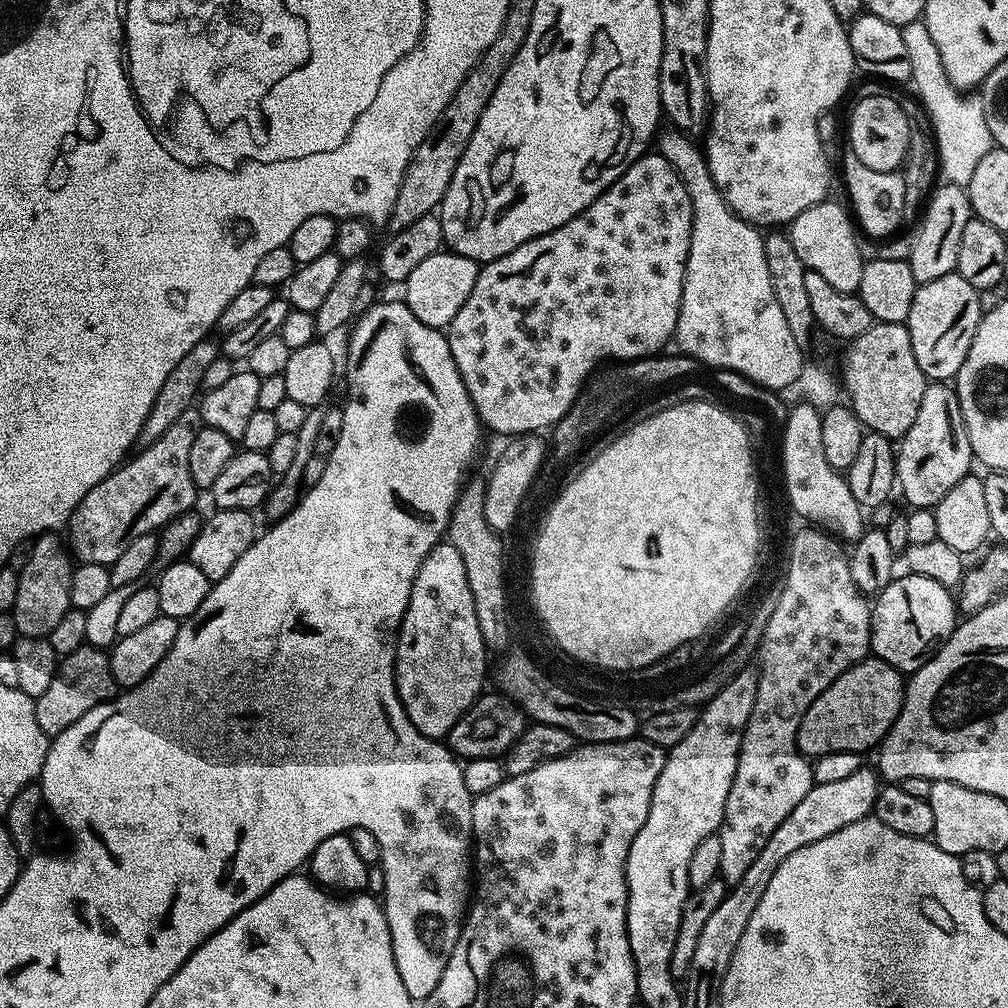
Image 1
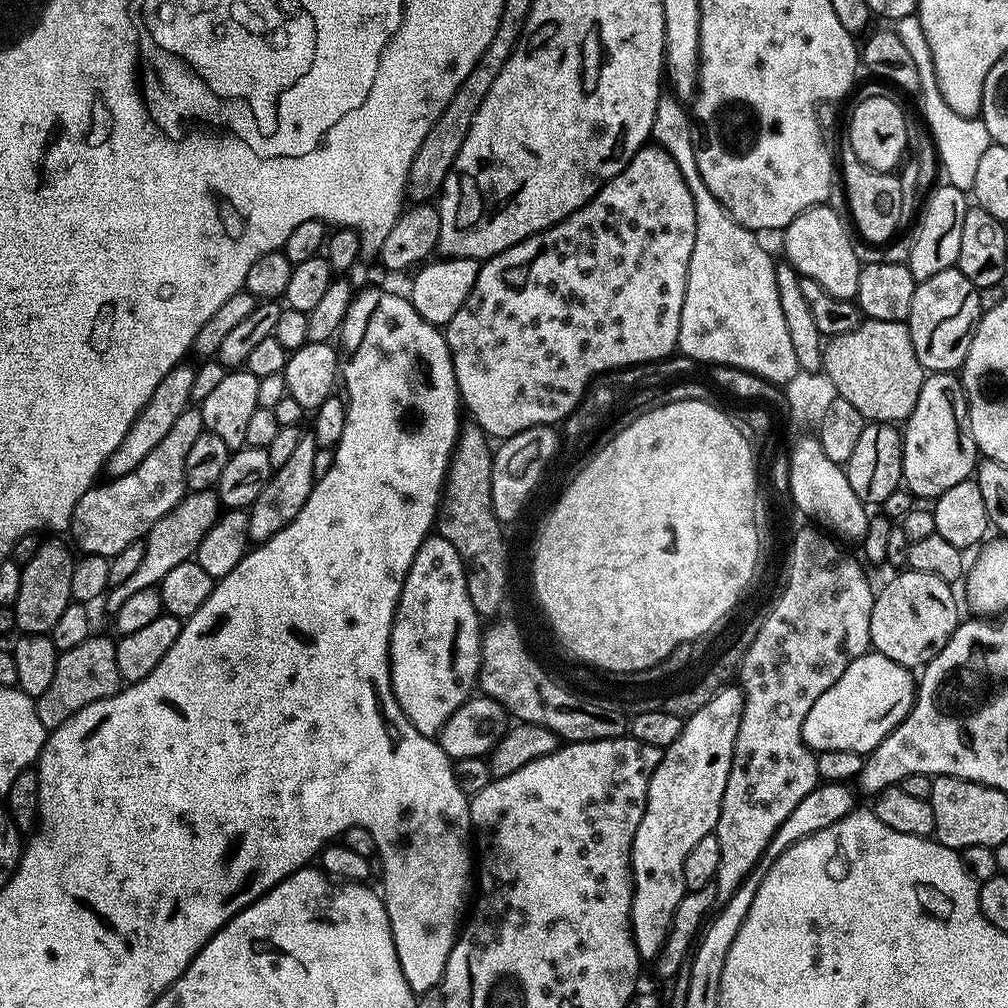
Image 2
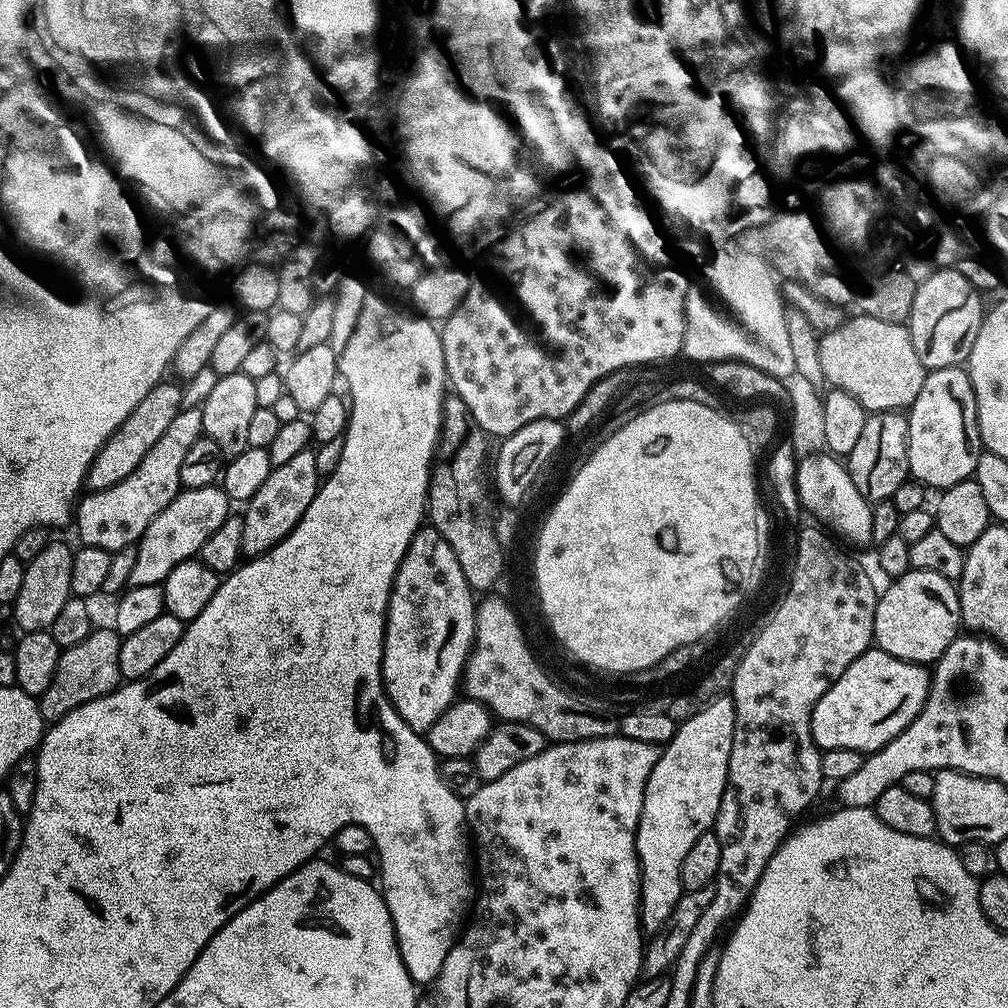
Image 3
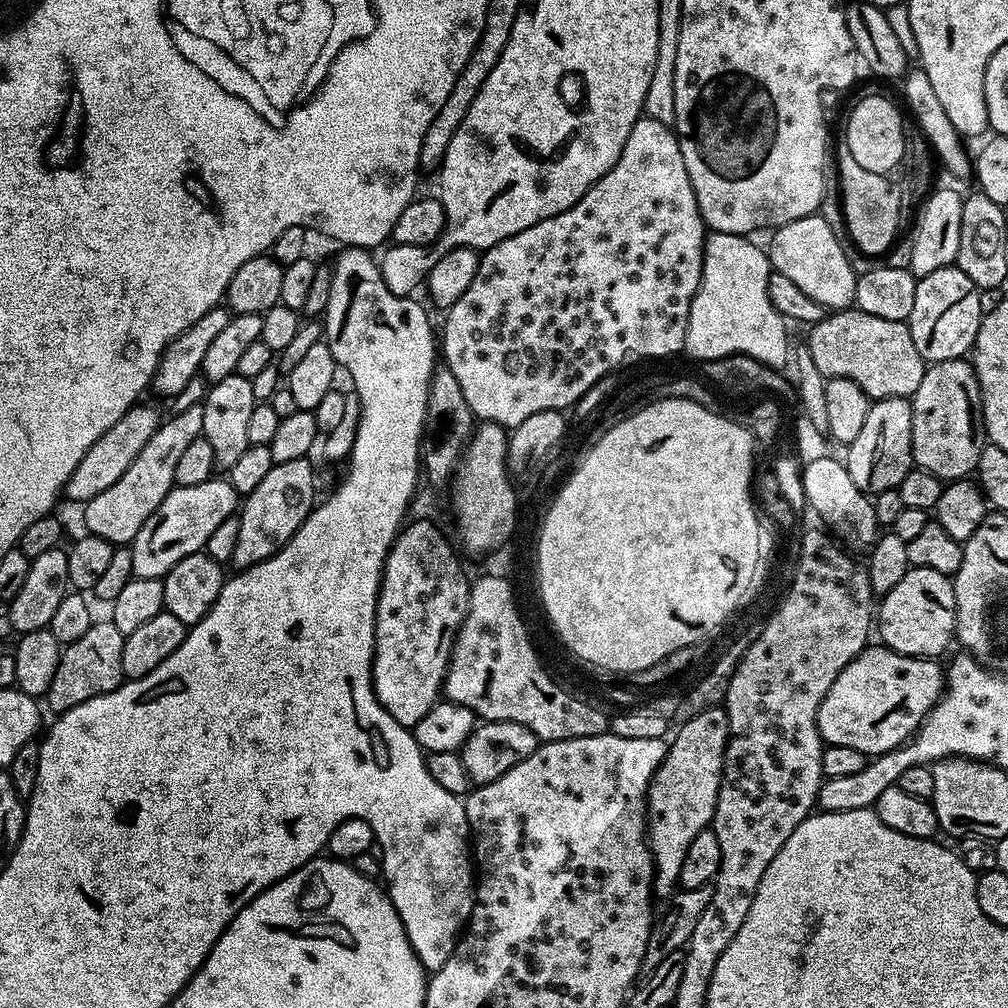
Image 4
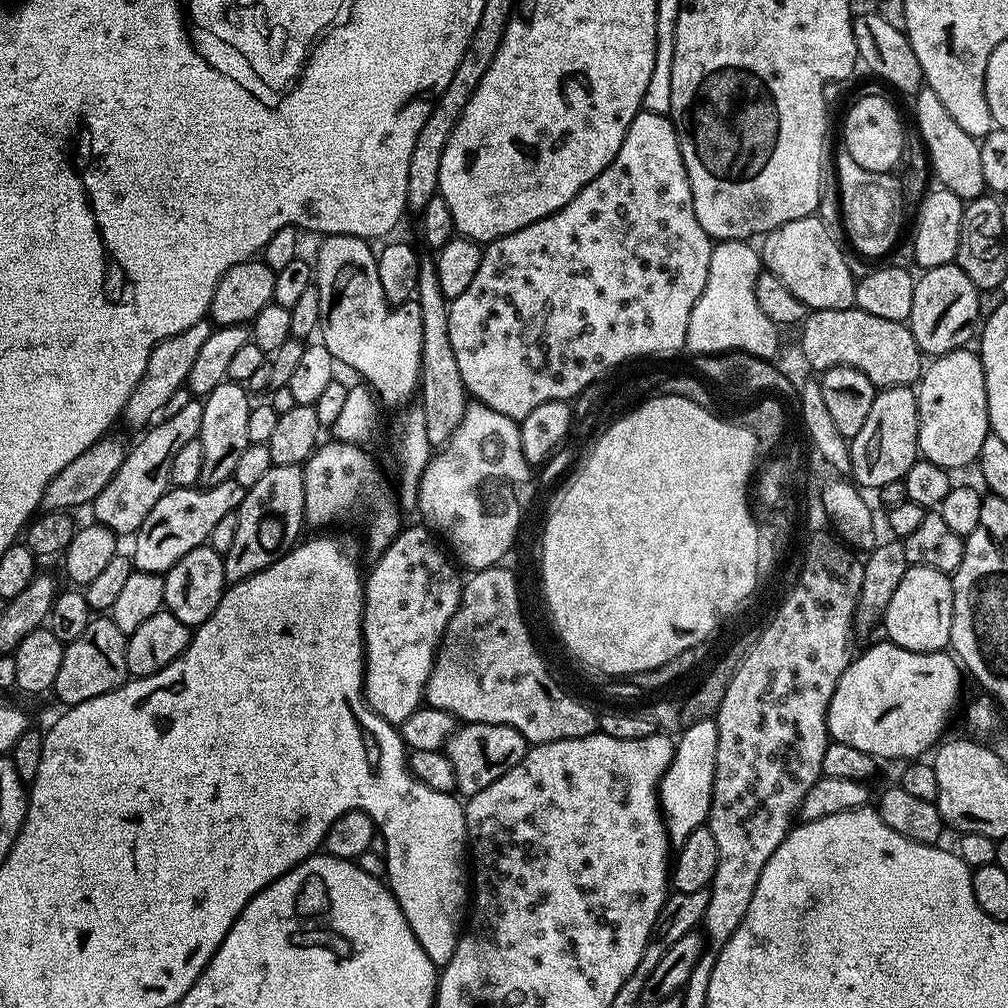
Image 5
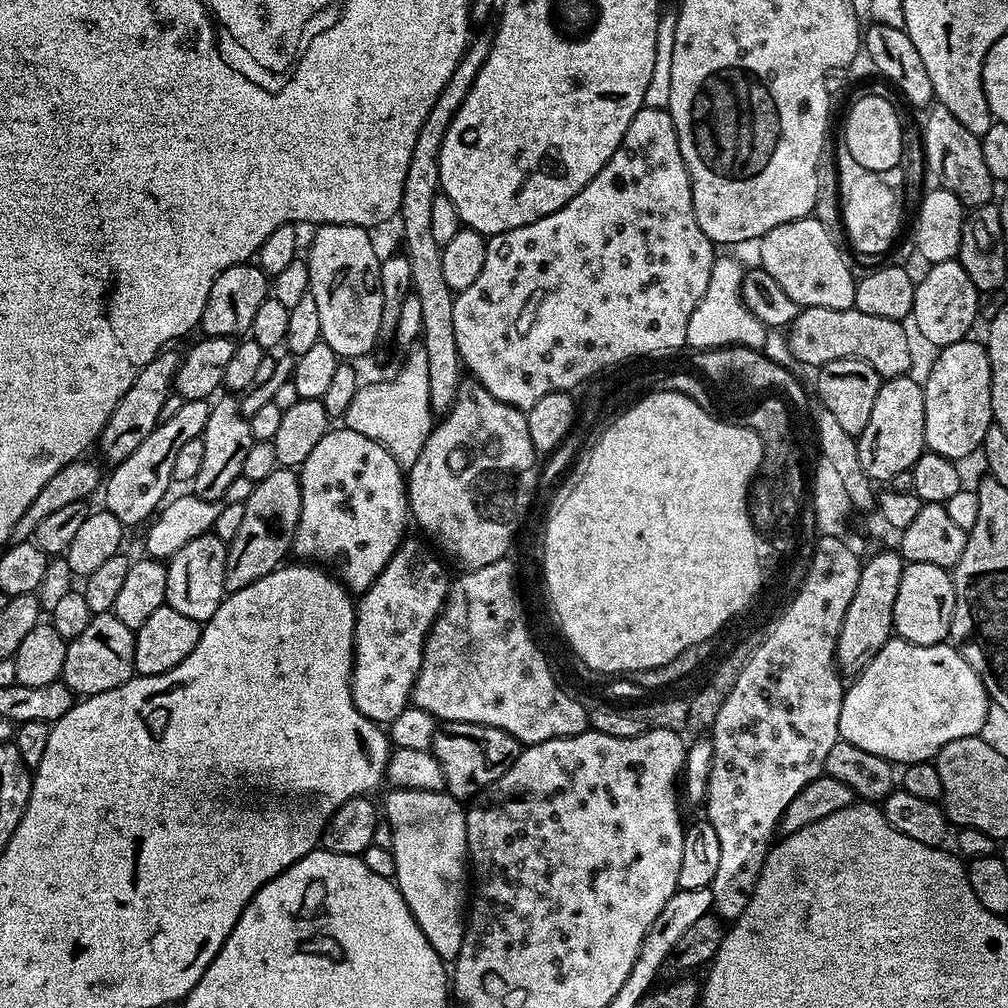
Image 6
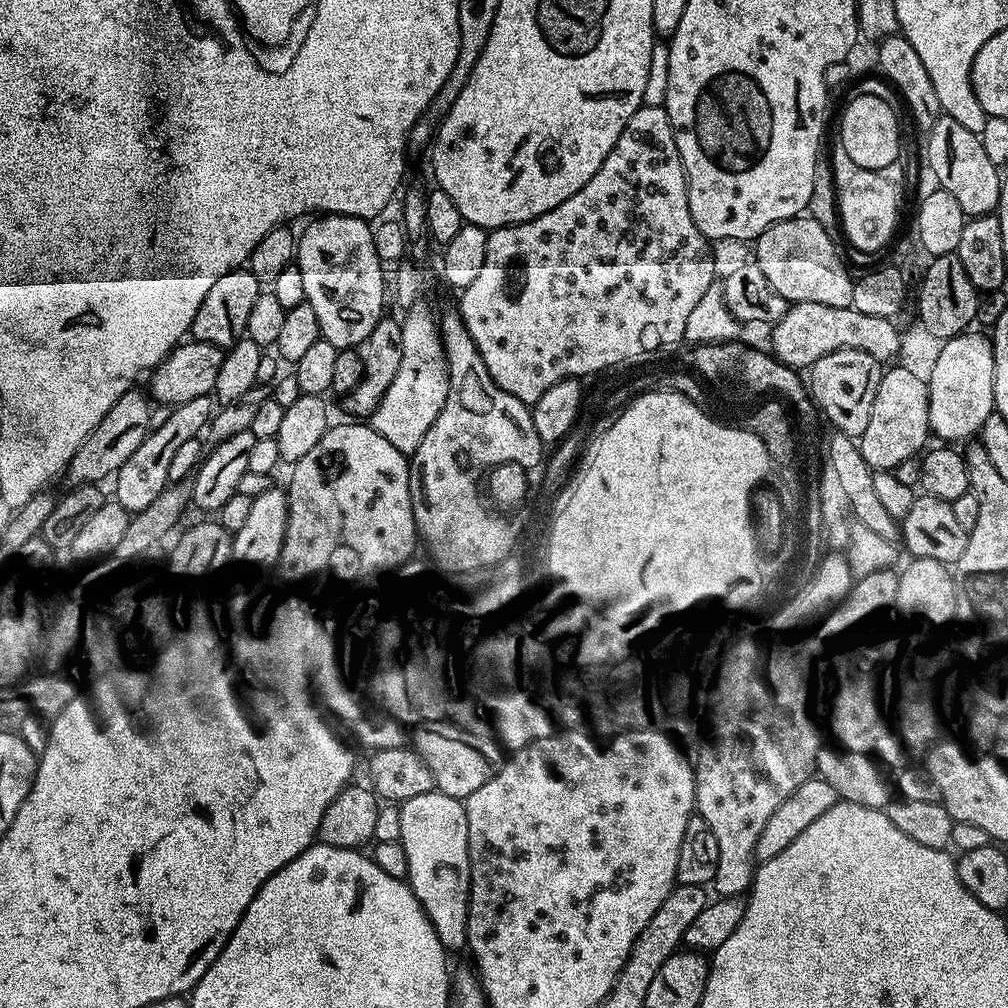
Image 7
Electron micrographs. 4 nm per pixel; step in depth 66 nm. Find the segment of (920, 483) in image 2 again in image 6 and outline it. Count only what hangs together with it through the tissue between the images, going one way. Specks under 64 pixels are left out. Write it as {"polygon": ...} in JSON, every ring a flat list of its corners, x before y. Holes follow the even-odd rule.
{"polygon":[[965,338,947,344,935,354,936,361,928,372,928,377,923,377,924,405,926,418,924,419,924,443,927,451,936,455,945,456,953,462,961,462,972,451,979,449,986,438,986,430,993,427,992,419,992,367,988,357,987,347,973,338]]}

